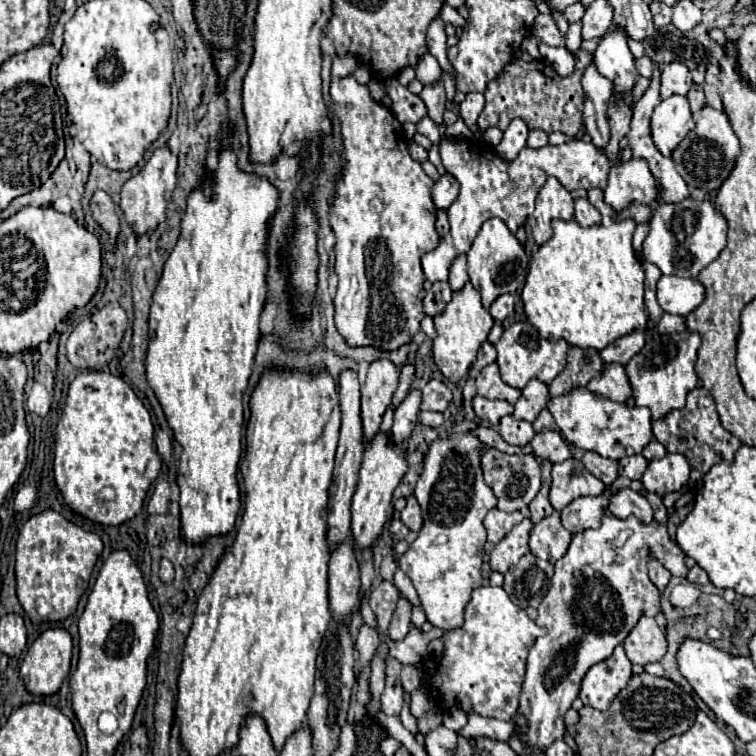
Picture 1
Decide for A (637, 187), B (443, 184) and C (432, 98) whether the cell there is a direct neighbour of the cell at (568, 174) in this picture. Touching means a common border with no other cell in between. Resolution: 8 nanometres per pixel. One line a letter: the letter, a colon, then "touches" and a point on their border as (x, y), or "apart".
A: touches (607, 176)
B: touches (459, 187)
C: touches (432, 121)

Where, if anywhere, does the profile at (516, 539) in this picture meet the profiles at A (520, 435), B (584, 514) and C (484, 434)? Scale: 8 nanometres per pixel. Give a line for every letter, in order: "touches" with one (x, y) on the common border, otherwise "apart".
A: apart
B: apart
C: apart

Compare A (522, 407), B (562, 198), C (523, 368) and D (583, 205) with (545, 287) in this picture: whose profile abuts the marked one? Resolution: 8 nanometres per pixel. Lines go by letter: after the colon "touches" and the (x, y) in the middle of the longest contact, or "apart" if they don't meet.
A: apart
B: touches (552, 228)
C: touches (544, 337)
D: touches (586, 226)

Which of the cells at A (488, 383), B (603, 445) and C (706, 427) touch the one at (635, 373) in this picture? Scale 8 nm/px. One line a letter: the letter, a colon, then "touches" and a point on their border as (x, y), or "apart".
A: apart
B: touches (648, 408)
C: touches (680, 407)

